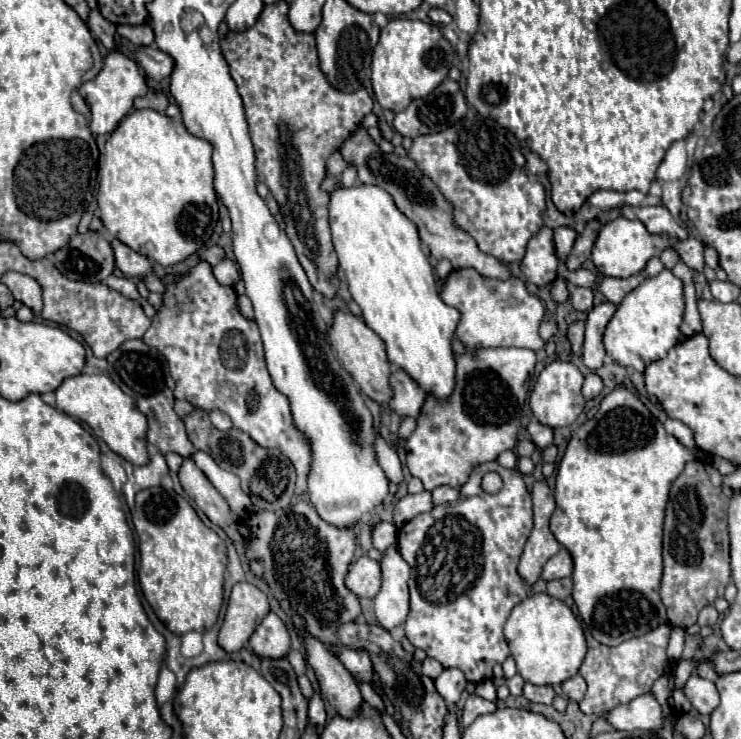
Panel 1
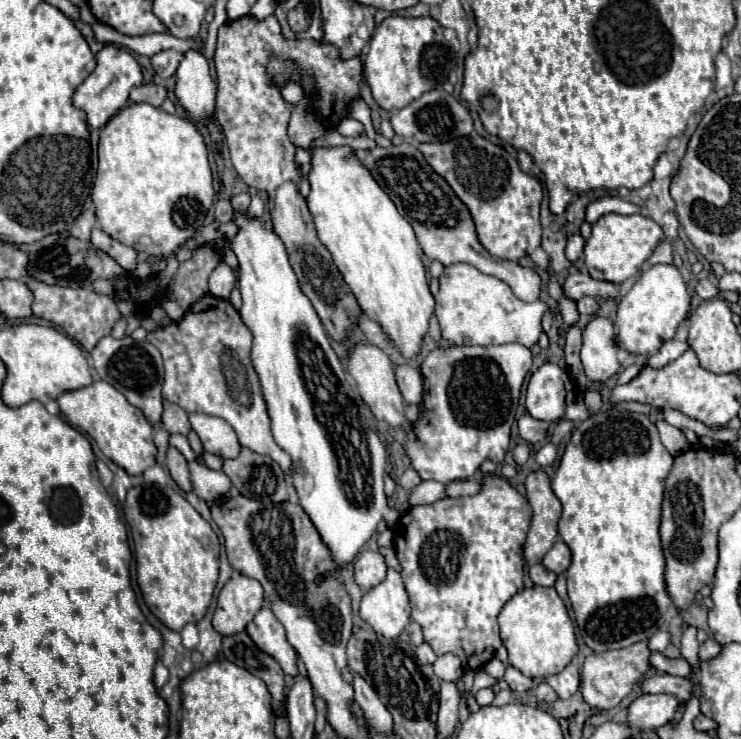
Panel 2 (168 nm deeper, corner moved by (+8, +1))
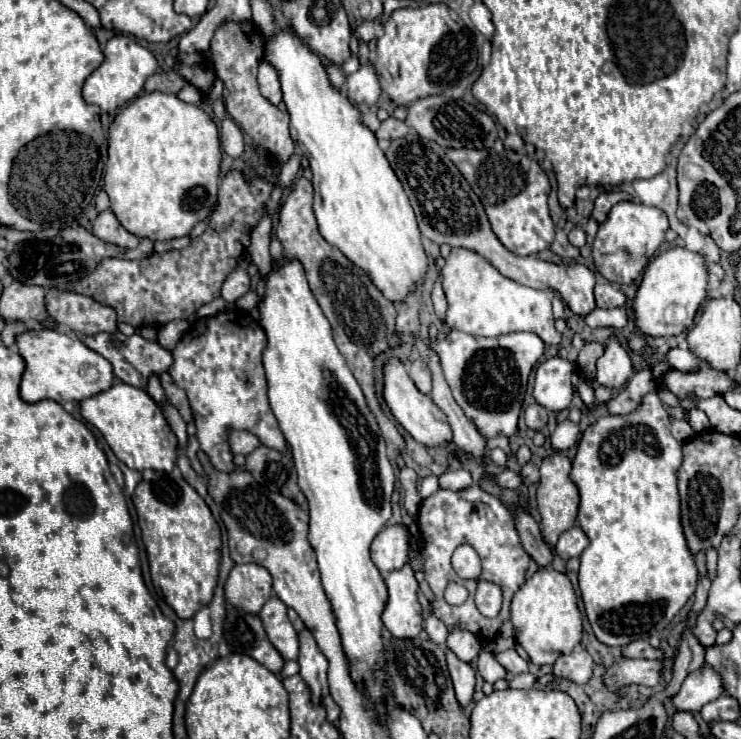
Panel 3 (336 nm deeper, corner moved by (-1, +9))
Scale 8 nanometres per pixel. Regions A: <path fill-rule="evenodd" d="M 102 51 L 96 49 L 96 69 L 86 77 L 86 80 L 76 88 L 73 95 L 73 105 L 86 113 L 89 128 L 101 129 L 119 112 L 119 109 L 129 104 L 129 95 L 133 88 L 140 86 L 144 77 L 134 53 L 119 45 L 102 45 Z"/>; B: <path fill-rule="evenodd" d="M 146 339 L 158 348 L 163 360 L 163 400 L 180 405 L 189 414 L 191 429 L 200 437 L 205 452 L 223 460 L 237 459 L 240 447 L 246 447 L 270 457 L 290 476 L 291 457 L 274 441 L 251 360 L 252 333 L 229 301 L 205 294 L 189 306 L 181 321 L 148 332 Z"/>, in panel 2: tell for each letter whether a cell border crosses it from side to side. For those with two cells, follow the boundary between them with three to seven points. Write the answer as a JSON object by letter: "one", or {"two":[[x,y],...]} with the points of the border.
{"A":"one","B":{"two":[[188,413],[199,412],[223,418],[235,433],[240,446]]}}

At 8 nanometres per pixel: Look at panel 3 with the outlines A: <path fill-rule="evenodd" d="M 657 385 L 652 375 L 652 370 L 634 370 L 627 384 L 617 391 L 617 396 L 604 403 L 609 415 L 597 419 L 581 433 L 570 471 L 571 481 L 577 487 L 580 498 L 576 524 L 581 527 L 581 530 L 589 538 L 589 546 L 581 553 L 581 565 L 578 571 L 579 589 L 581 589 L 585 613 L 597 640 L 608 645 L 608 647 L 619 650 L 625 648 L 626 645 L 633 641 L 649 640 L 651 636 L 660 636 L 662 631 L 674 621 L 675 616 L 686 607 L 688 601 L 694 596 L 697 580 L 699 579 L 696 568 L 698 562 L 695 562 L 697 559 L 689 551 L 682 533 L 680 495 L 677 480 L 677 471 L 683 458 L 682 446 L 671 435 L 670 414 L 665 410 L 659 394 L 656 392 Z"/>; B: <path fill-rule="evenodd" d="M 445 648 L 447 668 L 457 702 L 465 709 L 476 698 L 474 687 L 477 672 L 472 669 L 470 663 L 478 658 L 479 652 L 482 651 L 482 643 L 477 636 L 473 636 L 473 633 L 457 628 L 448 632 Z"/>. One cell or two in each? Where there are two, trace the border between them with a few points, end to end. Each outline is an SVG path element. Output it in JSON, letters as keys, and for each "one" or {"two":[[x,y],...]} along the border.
{"A":{"two":[[655,391],[648,392],[640,400],[640,403],[629,412],[609,414]]},"B":{"two":[[446,650],[448,649],[469,664]]}}

